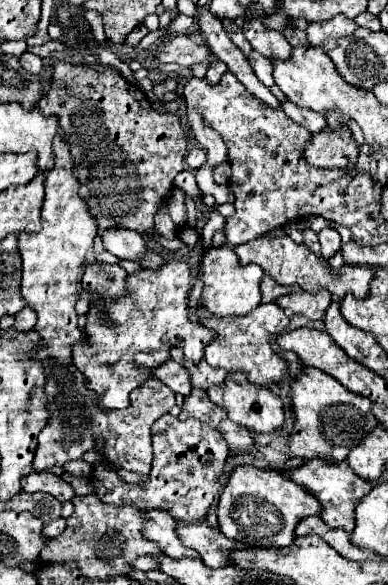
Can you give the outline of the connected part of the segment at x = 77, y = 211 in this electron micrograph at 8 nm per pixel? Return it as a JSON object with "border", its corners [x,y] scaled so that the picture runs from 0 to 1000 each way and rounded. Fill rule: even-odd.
{"border":[[[149,229],[149,232],[139,236],[134,256],[139,256],[139,287],[113,294],[113,301],[119,301],[119,338],[113,338],[113,352],[108,352],[108,393],[93,397],[93,400],[67,400],[67,397],[52,397],[52,400],[46,400],[46,410],[52,410],[52,414],[46,414],[46,427],[52,427],[52,438],[57,438],[57,489],[52,489],[52,499],[57,499],[62,513],[72,516],[72,523],[77,523],[77,526],[93,533],[93,540],[98,540],[88,564],[98,568],[103,585],[98,585],[98,591],[82,598],[82,612],[88,612],[93,619],[103,619],[103,622],[129,622],[129,626],[119,629],[119,660],[113,660],[113,670],[124,674],[124,704],[129,704],[129,715],[124,715],[124,725],[113,728],[113,735],[98,742],[98,762],[93,762],[93,776],[88,776],[88,793],[82,793],[82,797],[88,797],[88,807],[113,807],[113,803],[124,803],[124,800],[134,800],[134,797],[160,797],[160,793],[170,793],[170,790],[180,790],[180,786],[206,786],[222,773],[247,769],[247,773],[258,773],[268,783],[278,783],[278,786],[284,786],[294,797],[304,797],[304,800],[340,803],[340,807],[356,807],[356,810],[387,810],[387,803],[392,803],[392,786],[397,786],[397,769],[392,769],[392,752],[387,752],[387,728],[392,728],[392,721],[397,721],[402,715],[412,715],[418,708],[428,708],[428,704],[454,691],[454,687],[448,687],[448,670],[443,670],[428,656],[418,656],[407,646],[397,646],[397,639],[392,639],[387,632],[371,632],[381,646],[376,646],[376,653],[366,653],[351,667],[340,667],[340,674],[335,674],[335,694],[330,694],[330,697],[320,697],[320,701],[263,701],[258,691],[253,691],[253,674],[242,674],[242,670],[222,660],[222,646],[191,629],[191,622],[186,622],[186,591],[191,591],[196,585],[211,585],[211,581],[222,585],[222,568],[201,557],[201,540],[196,540],[191,523],[196,523],[196,516],[201,516],[201,509],[206,509],[206,503],[211,503],[211,496],[216,496],[216,492],[211,492],[211,468],[216,468],[222,455],[232,455],[232,451],[247,448],[242,427],[237,427],[237,410],[242,410],[242,403],[253,400],[253,390],[247,390],[237,369],[222,362],[216,342],[201,335],[201,311],[196,311],[196,304],[191,304],[191,297],[186,297],[180,256],[175,256],[175,250],[170,250],[160,229]],[[258,742],[268,745],[268,762],[253,769],[253,766],[247,766],[247,745],[258,745]]]}

